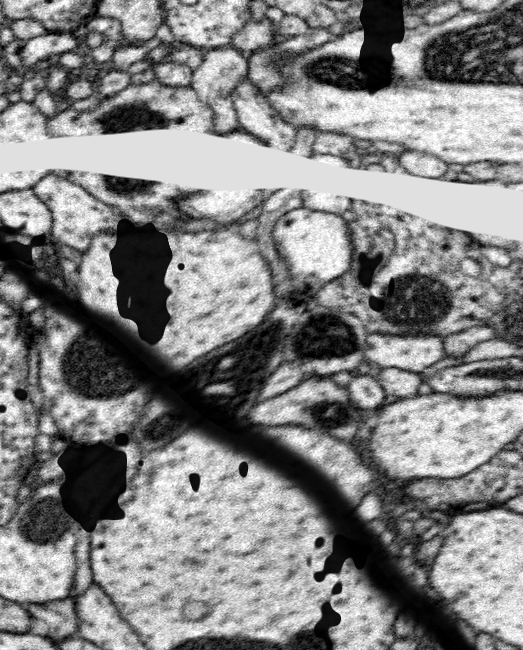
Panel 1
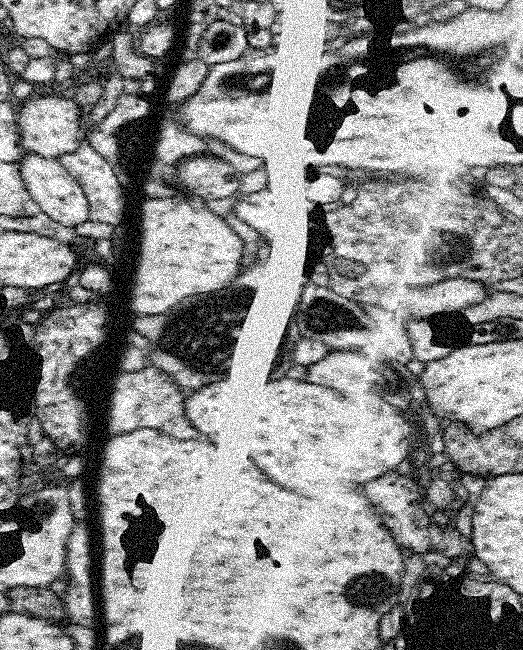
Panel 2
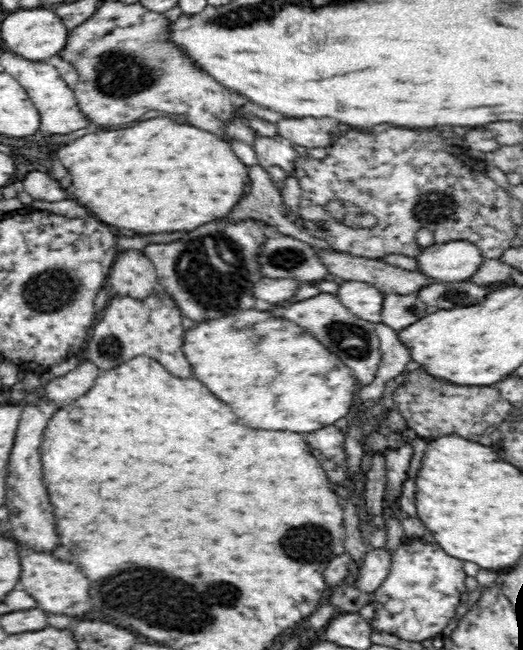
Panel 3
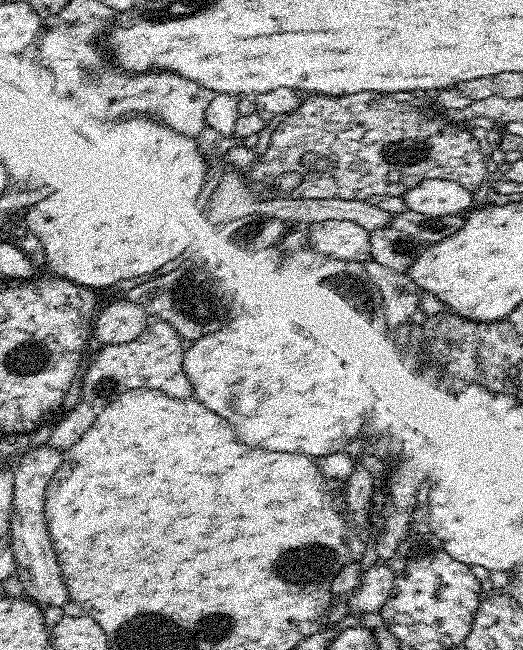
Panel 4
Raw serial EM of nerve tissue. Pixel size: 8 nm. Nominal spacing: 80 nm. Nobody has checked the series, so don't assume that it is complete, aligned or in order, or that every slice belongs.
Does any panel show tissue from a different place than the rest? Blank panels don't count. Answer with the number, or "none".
none

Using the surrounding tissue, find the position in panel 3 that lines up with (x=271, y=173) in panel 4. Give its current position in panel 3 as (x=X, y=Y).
(x=305, y=211)

